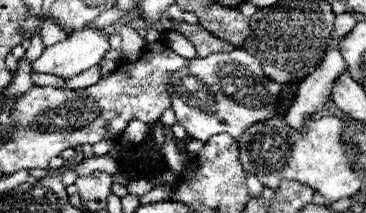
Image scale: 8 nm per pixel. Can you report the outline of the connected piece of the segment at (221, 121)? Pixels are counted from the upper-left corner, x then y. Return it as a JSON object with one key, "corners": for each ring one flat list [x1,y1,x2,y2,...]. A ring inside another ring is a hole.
{"corners":[[236,48,232,52,218,52,208,58,192,60,190,66,172,76,170,96,178,124,182,124,192,138,206,142,210,136,226,132,234,140,240,140,250,124,278,116,280,84,272,82,262,72,256,56]]}

